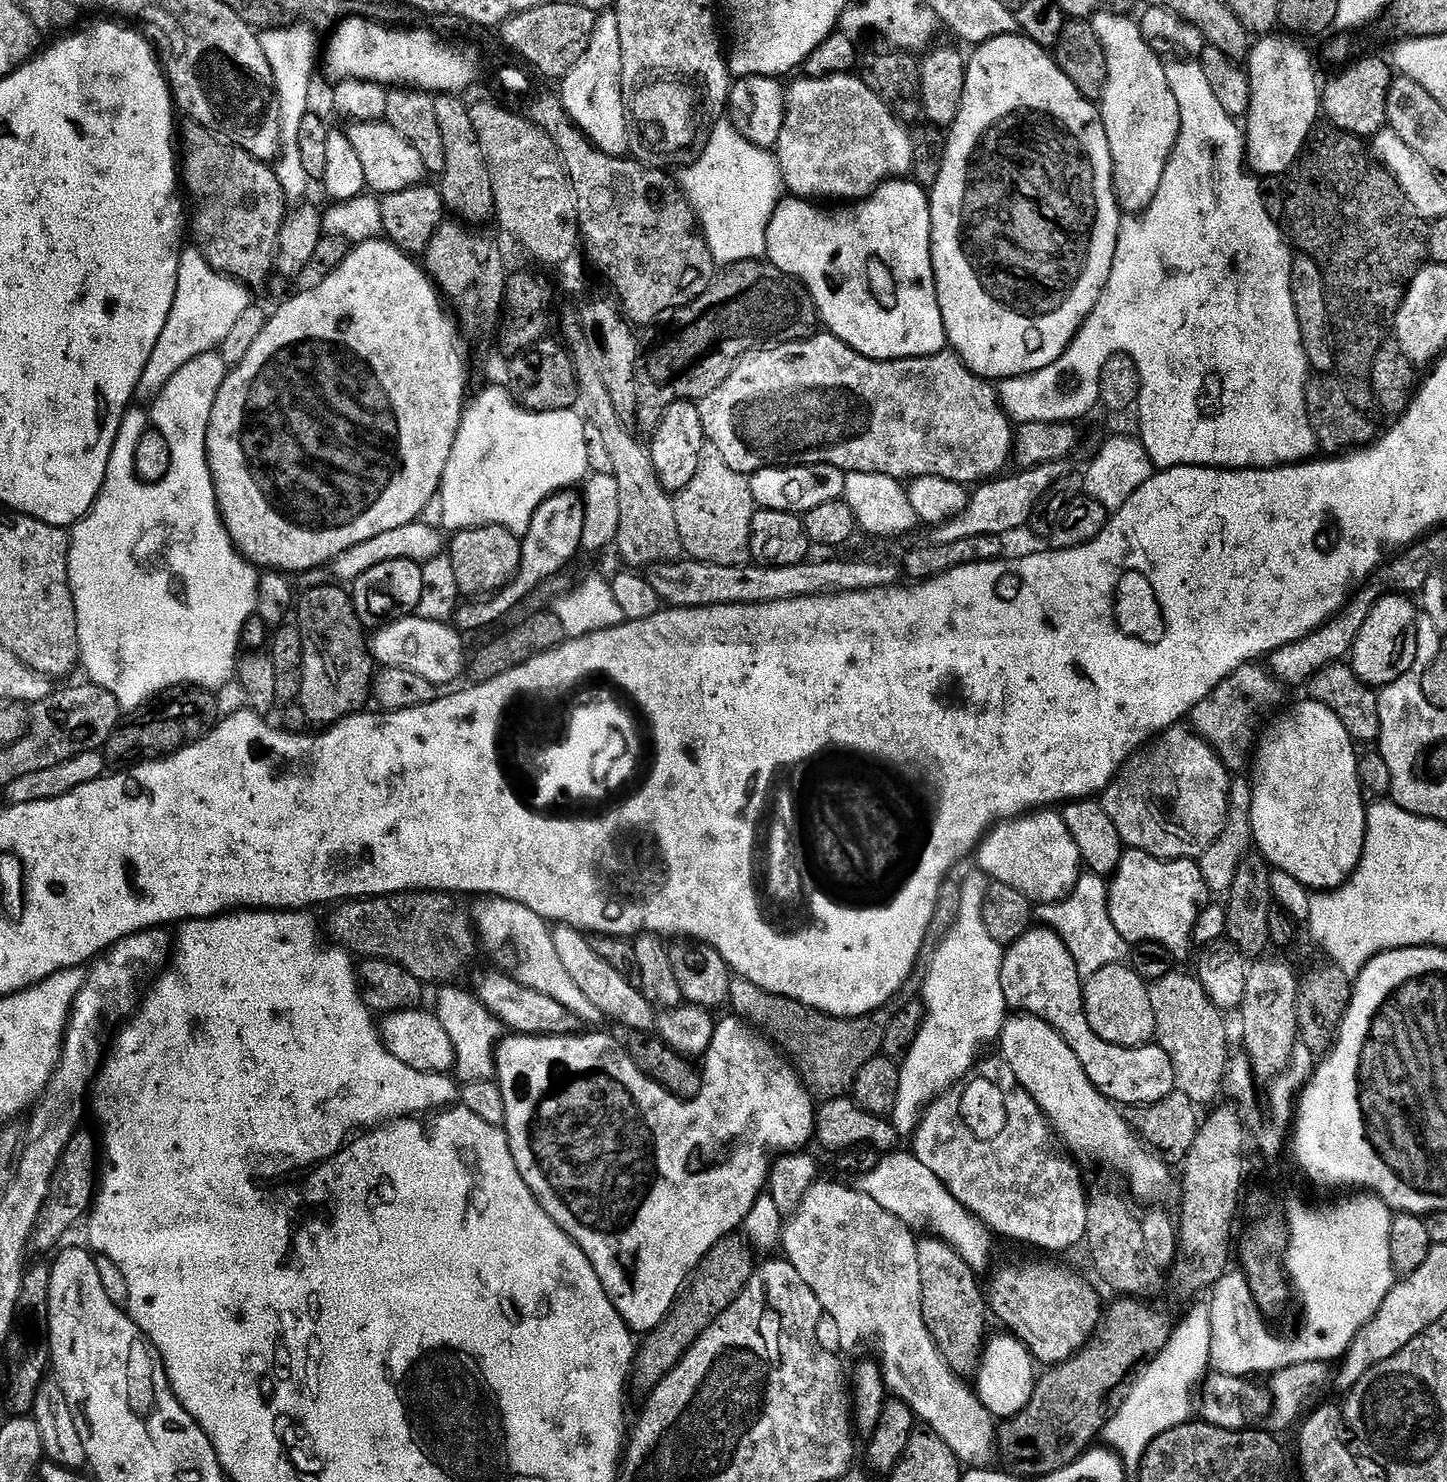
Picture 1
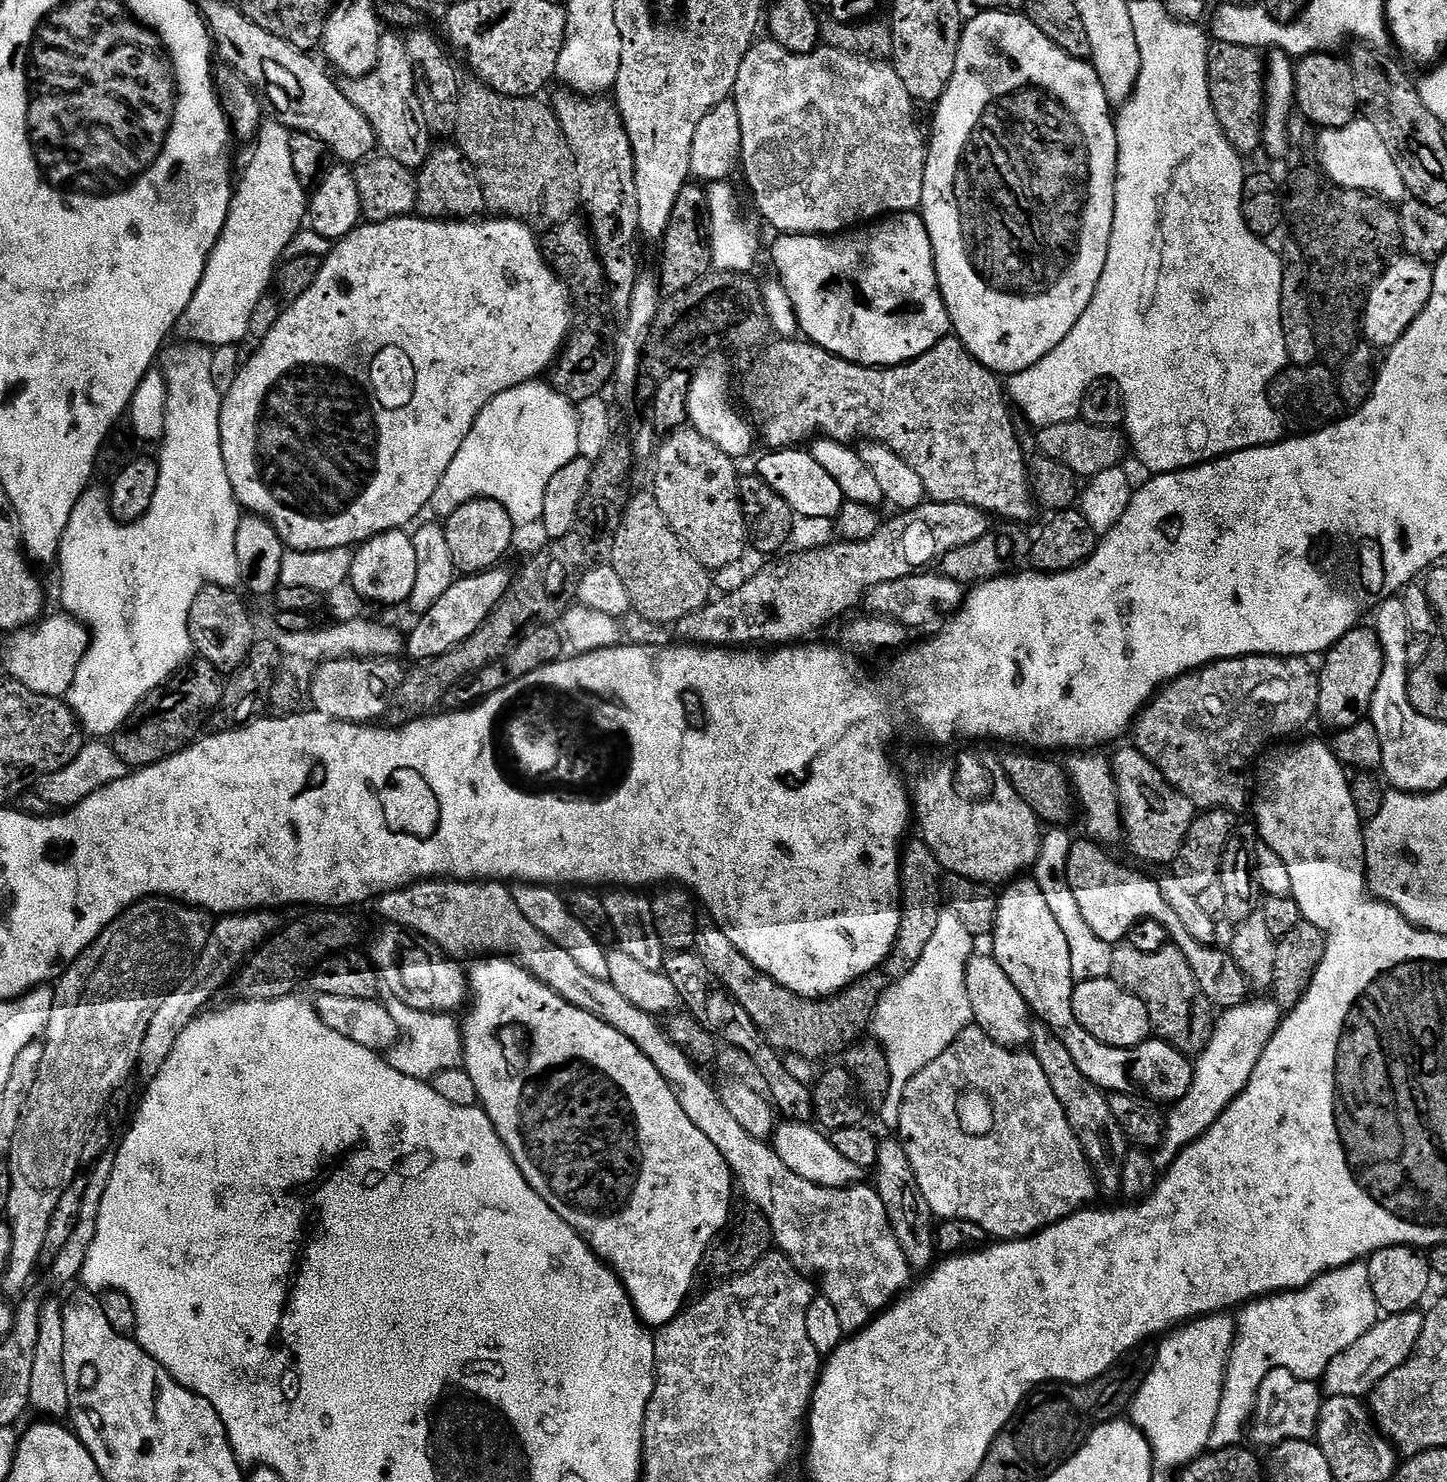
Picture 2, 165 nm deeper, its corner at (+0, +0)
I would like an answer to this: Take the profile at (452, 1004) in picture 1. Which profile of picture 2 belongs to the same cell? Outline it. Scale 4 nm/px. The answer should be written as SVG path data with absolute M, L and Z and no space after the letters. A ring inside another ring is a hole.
M393 996L388 1000L385 1001L385 1008L401 1032L401 1039L386 1054L387 1062L394 1070L428 1082L438 1073L463 1063L463 1033L455 1017L447 1013L420 1011Z

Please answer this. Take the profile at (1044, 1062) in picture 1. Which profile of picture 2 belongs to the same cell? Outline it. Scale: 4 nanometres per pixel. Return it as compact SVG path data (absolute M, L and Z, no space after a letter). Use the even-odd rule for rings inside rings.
M976 954L969 960L966 970L966 990L970 994L975 1027L981 1028L990 1038L994 1038L994 1042L1016 1050L1031 1041L1033 1013L1022 998L1022 994L1018 994L1014 982L1006 978L1002 966L998 966L998 962L991 954L984 956Z

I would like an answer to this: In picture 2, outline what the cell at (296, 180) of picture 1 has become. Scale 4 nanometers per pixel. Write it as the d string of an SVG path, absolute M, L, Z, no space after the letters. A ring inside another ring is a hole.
M271 119L261 123L254 141L256 150L233 191L226 225L207 260L194 298L176 323L175 333L183 341L200 342L208 338L216 348L239 345L245 338L256 304L273 283L286 248L303 222L305 225L310 200L291 161L291 131L277 119Z

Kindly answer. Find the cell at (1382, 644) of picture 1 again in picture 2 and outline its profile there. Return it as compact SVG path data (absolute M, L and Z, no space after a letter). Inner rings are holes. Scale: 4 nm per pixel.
M1357 626L1352 628L1340 641L1328 649L1323 657L1324 665L1319 665L1320 689L1318 690L1319 723L1324 723L1331 730L1349 728L1361 723L1372 711L1372 699L1378 690L1378 682L1384 669L1384 647L1380 645L1380 636L1371 627Z

